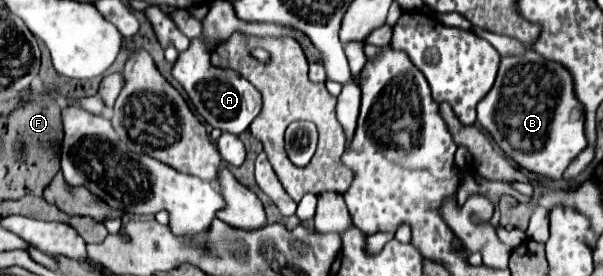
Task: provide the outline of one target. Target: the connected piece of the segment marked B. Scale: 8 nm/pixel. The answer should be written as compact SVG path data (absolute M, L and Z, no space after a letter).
M532 49L518 57L502 57L492 91L478 103L478 123L522 169L546 179L560 179L570 161L586 147L584 107L574 97L570 73L556 61L548 61Z

